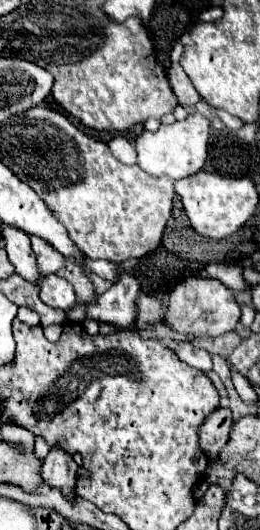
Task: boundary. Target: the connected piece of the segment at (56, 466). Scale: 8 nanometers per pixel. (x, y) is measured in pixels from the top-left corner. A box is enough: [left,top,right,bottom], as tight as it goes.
[42,445,78,499]

